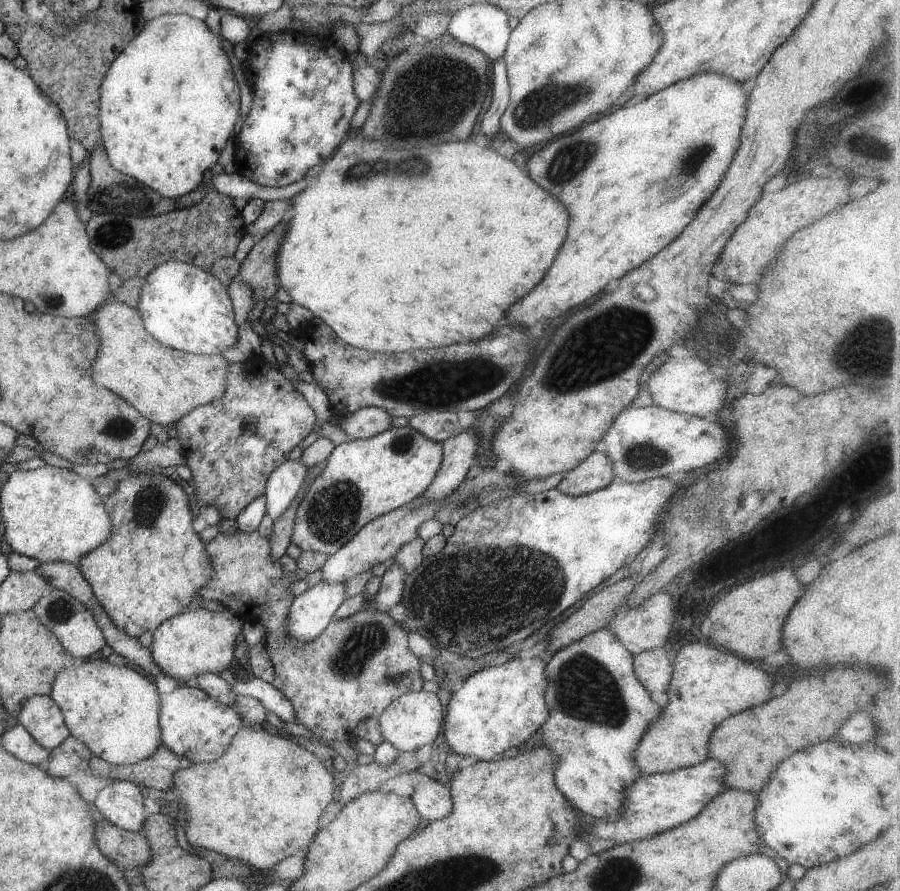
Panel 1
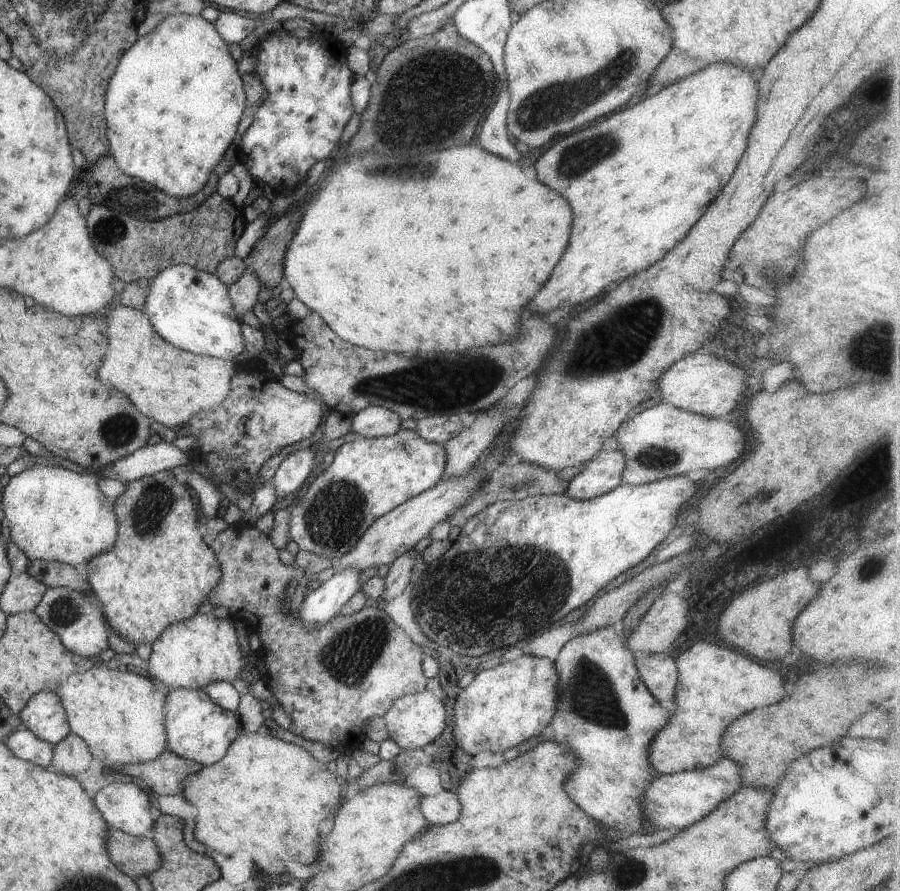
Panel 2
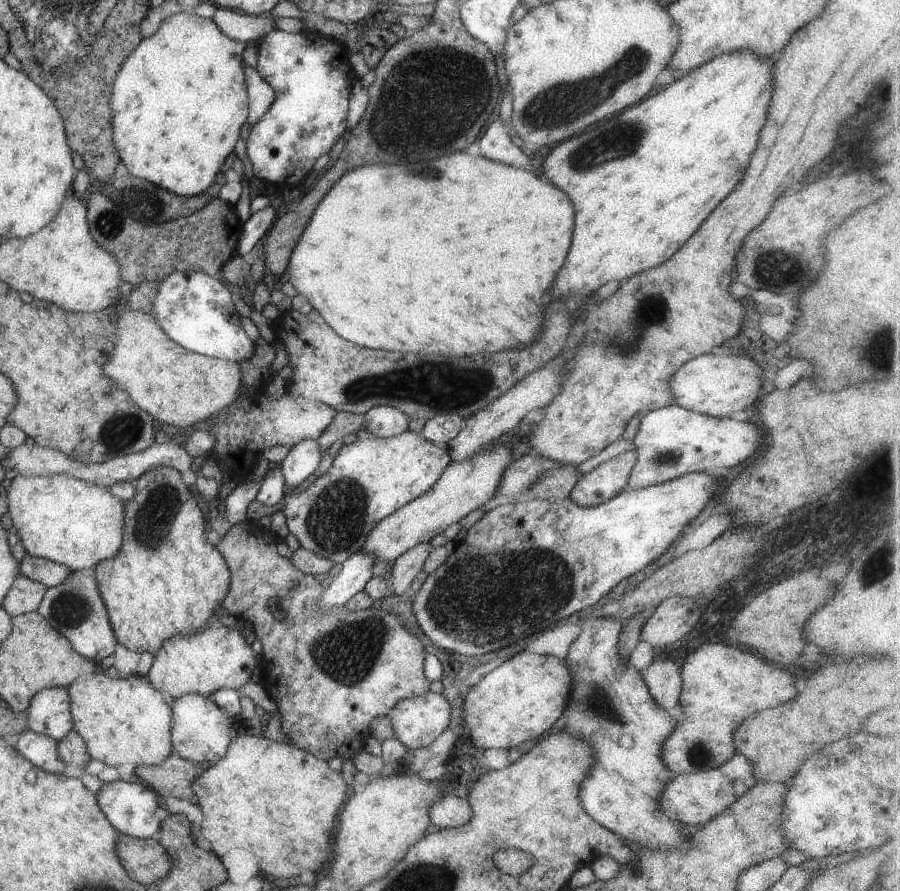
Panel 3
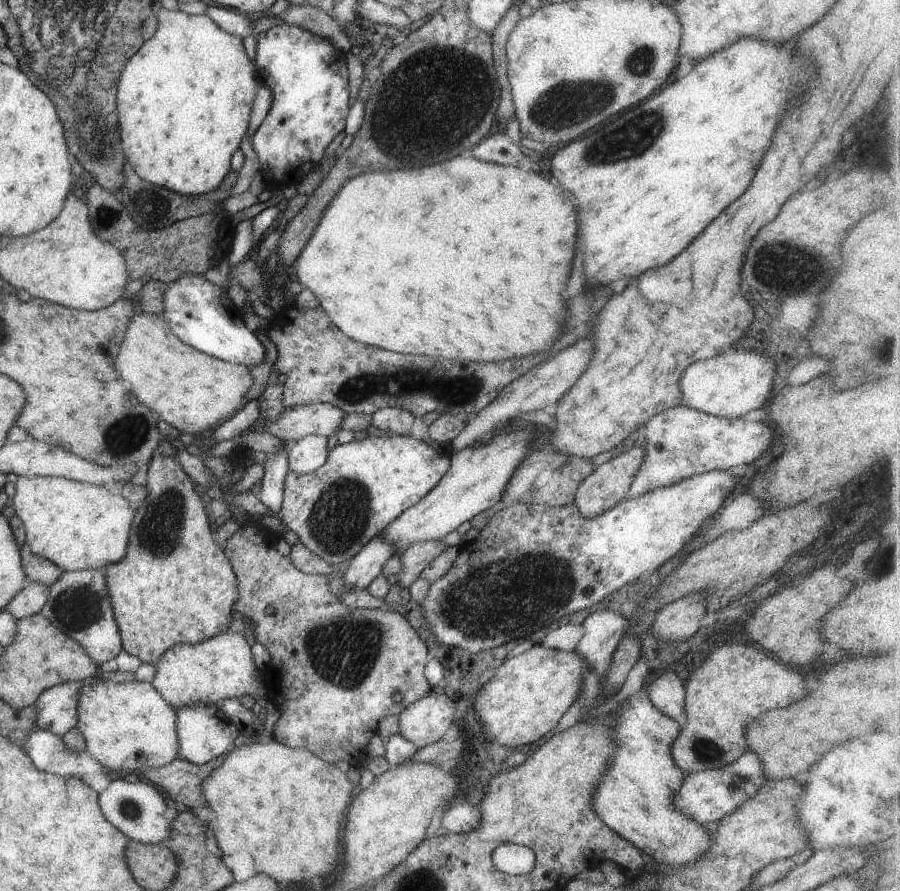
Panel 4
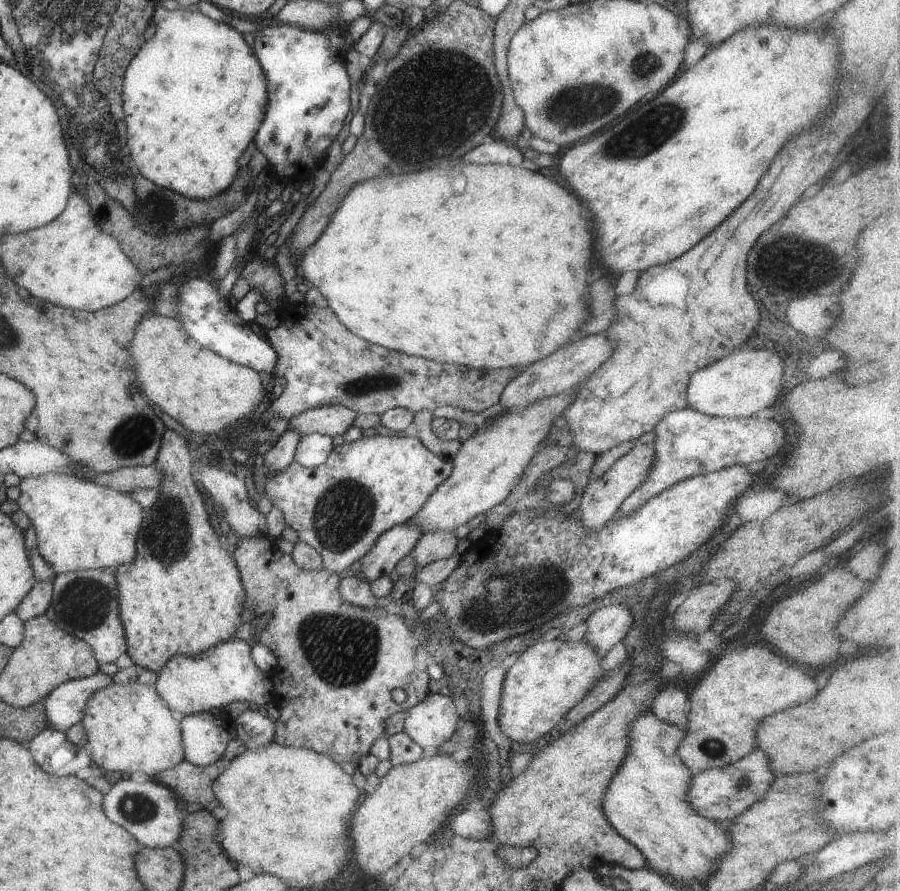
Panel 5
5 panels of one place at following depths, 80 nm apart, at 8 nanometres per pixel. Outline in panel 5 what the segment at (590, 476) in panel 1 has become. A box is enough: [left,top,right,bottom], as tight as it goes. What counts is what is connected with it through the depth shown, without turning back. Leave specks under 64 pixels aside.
[577,443,654,531]

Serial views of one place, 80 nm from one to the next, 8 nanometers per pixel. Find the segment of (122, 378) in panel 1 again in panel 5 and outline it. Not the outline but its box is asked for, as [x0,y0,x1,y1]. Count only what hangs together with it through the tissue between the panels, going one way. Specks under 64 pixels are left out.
[129,314,269,438]

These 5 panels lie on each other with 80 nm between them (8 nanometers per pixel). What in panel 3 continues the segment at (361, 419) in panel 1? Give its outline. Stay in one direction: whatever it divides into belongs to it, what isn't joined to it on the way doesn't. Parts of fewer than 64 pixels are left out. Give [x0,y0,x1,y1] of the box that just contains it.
[362,404,410,437]

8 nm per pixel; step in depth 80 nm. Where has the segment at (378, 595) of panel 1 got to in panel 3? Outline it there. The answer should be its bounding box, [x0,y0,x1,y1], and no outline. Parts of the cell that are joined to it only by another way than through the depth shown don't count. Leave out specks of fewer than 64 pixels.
[386,542,433,596]

